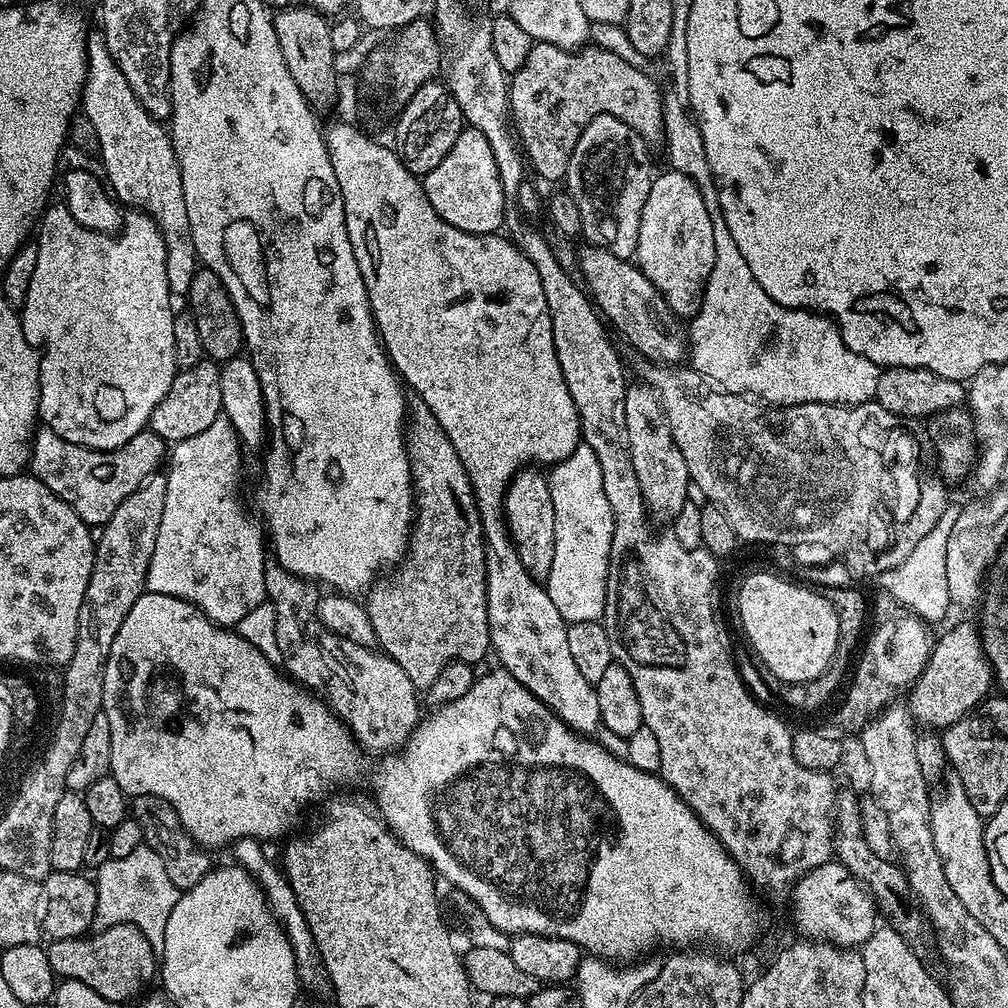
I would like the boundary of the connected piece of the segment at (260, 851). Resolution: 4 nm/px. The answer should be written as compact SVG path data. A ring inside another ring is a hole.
M242 838L231 845L230 853L237 865L245 868L258 885L264 891L264 897L268 903L268 909L276 915L276 921L284 928L288 941L292 944L292 952L296 956L296 974L301 985L308 988L329 987L328 974L324 971L324 965L320 962L320 951L316 949L314 938L310 934L310 926L304 917L304 911L298 906L298 898L279 867L272 865L270 857L264 853L265 845L254 838Z

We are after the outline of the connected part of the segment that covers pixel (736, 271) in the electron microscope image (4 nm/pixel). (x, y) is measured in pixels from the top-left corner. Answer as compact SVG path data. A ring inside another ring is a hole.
M728 228L717 231L714 266L704 286L704 301L698 314L691 317L686 335L691 367L706 374L713 385L725 392L747 394L768 406L867 404L875 401L881 368L870 362L870 358L854 354L854 350L842 342L842 334L835 320L818 312L787 308L774 302L774 298L770 298L770 294L758 286L754 274L750 274L750 266L746 266L746 258L742 258L742 250L738 250L734 234L730 234Z

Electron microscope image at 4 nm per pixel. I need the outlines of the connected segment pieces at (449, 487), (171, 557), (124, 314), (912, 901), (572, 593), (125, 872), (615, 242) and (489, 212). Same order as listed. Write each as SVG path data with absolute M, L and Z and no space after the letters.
M412 398L407 401L404 441L408 447L414 485L412 534L402 563L389 575L393 575L389 580L373 583L367 593L366 607L379 651L406 670L406 678L410 678L416 689L427 690L434 678L442 674L442 666L450 661L460 660L463 664L476 666L484 655L489 655L492 639L488 629L486 598L488 549L484 546L480 511L466 466L462 466L462 458L458 458L454 442L446 438L446 430L438 426L438 418L430 414L430 406L426 406L424 400Z
M223 418L215 420L207 430L202 430L202 434L194 434L194 438L182 438L171 445L170 459L166 464L166 506L162 509L162 522L158 522L158 538L154 542L154 554L150 558L150 566L146 574L147 591L182 598L186 602L193 604L198 610L202 610L202 614L206 614L208 620L213 620L221 626L234 626L238 622L242 622L242 618L246 618L246 614L250 614L250 610L254 610L254 606L265 603L268 595L266 576L264 574L266 567L266 559L264 560L264 552L266 556L266 540L258 524L258 529L256 529L255 522L248 517L248 512L244 509L239 494L236 493L236 487L240 484L240 452L242 453L242 445L234 426Z
M59 202L49 203L45 207L39 221L38 229L40 228L40 240L35 241L36 249L38 250L38 262L34 266L34 275L30 277L30 290L26 290L26 298L24 299L22 307L19 309L20 325L22 330L26 334L26 342L30 342L33 348L37 349L40 354L40 393L38 394L38 420L41 425L50 430L54 430L54 434L58 434L58 438L66 438L66 442L74 442L78 446L83 448L93 448L94 450L102 450L103 452L109 452L115 448L121 448L126 442L130 442L130 438L134 438L134 434L145 431L148 428L148 419L150 414L154 414L154 406L158 406L158 402L162 402L162 398L166 398L166 390L170 390L170 386L174 382L176 373L178 371L176 366L176 359L174 358L174 318L177 313L172 309L172 303L174 303L174 297L170 286L166 282L166 242L162 238L160 228L154 221L139 210L132 210L123 217L122 223L115 234L109 234L107 232L95 232L89 228L84 228L79 222L76 221L70 214L67 203Z
M844 790L836 797L836 814L834 817L834 856L839 863L846 866L847 875L853 881L859 881L871 892L876 901L877 909L888 915L887 923L896 932L902 934L902 938L914 950L916 955L923 958L924 965L929 970L941 967L942 961L937 955L936 932L930 921L924 915L916 896L912 893L910 882L899 863L880 858L870 850L863 834L862 814L860 813L860 801L857 793Z
M583 442L548 476L550 498L554 498L554 566L546 581L550 602L569 625L603 621L610 542L614 538L614 514L602 490L602 470L594 450Z
M141 846L131 854L126 854L126 858L108 859L95 869L94 874L98 894L95 927L101 930L119 924L132 924L156 950L163 949L166 922L170 919L170 910L174 910L174 902L178 902L181 889L170 882L160 855L147 846Z
M596 116L582 130L574 154L570 154L566 190L578 202L583 239L623 260L636 255L642 206L646 206L654 179L648 148L637 132L628 131L626 122L613 116Z
M464 127L454 146L450 146L450 154L446 154L446 158L442 158L434 170L425 174L422 183L426 198L430 198L430 206L434 206L434 210L438 210L438 214L450 222L450 226L483 236L499 233L504 228L506 201L502 182L498 178L494 150L490 150L490 142L486 142L482 130Z

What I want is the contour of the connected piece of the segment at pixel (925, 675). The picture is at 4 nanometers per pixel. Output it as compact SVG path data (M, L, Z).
M975 623L956 624L949 632L936 636L932 645L932 652L919 678L912 684L906 696L906 703L912 719L917 725L928 730L943 730L958 722L978 705L989 699L994 688L994 664L984 653L984 644L980 641L980 630Z

